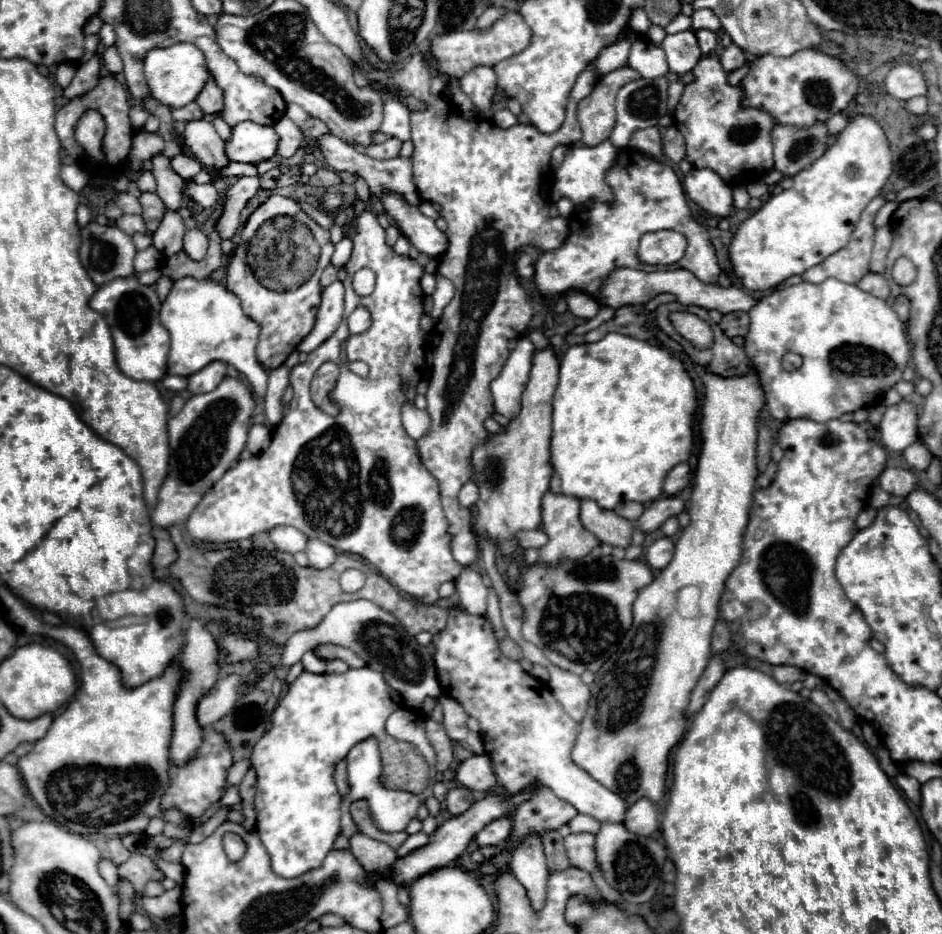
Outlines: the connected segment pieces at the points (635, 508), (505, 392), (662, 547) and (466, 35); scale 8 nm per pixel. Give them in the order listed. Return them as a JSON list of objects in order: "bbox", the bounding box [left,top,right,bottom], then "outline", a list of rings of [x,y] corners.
[{"bbox":[614,502,644,520],"outline":[[[622,502],[614,508],[614,512],[626,520],[638,520],[640,514],[644,512],[644,506],[638,502]]]},{"bbox":[490,336,534,418],"outline":[[[528,336],[518,338],[518,346],[512,350],[502,372],[492,380],[490,390],[494,396],[494,410],[504,418],[514,418],[520,412],[520,396],[526,386],[534,346]]]},{"bbox":[644,538,674,570],"outline":[[[658,538],[656,542],[652,542],[652,546],[646,550],[644,560],[648,562],[648,566],[652,570],[662,570],[668,562],[670,556],[674,554],[674,542],[670,538]]]},{"bbox":[430,12,530,78],"outline":[[[506,12],[490,30],[478,32],[478,30],[462,30],[462,32],[448,32],[444,36],[436,36],[432,40],[430,52],[438,60],[438,70],[452,76],[452,78],[462,78],[470,68],[478,64],[498,64],[504,58],[510,58],[518,54],[526,44],[530,42],[530,28],[522,20],[518,12]]]}]

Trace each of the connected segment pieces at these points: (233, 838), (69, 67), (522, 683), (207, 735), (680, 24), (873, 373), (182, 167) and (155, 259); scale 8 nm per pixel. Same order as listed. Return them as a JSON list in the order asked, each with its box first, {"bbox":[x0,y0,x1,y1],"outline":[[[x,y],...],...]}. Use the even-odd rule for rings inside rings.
[{"bbox":[224,834,246,860],"outline":[[[226,834],[224,836],[224,848],[226,848],[226,854],[230,856],[230,860],[240,860],[246,852],[246,846],[242,844],[242,838],[236,836],[236,834]]]},{"bbox":[55,62,77,88],"outline":[[[63,62],[59,64],[57,68],[55,78],[58,85],[62,88],[66,88],[75,76],[77,69],[74,64]]]},{"bbox":[434,608,628,824],"outline":[[[452,608],[448,614],[448,624],[438,634],[436,640],[434,662],[444,694],[458,700],[466,708],[466,712],[480,722],[484,752],[490,756],[496,780],[506,788],[506,792],[520,792],[522,788],[532,784],[532,780],[538,780],[542,786],[550,788],[560,800],[572,804],[580,814],[588,814],[598,822],[614,822],[614,824],[624,822],[628,808],[626,802],[616,792],[602,786],[598,780],[594,780],[588,772],[584,772],[570,760],[570,750],[578,736],[580,724],[564,712],[558,700],[554,700],[552,692],[544,688],[546,686],[544,682],[526,674],[516,660],[510,660],[500,652],[492,626],[486,618],[472,616],[464,610]]]},{"bbox":[162,728,232,816],"outline":[[[204,728],[204,742],[198,756],[194,758],[194,764],[188,764],[186,768],[178,766],[170,768],[170,792],[166,792],[166,796],[162,798],[162,810],[180,808],[188,816],[200,816],[210,804],[222,798],[226,772],[230,766],[232,766],[232,752],[226,740],[212,728]]]},{"bbox":[664,14,692,34],"outline":[[[678,14],[664,30],[668,32],[668,34],[676,34],[676,32],[682,32],[682,30],[686,30],[686,28],[692,28],[692,20],[690,20],[690,16],[684,16],[684,14]]]},{"bbox":[746,280,912,422],"outline":[[[824,280],[822,284],[800,282],[776,290],[770,296],[764,296],[758,302],[758,308],[750,312],[750,332],[746,334],[746,354],[752,366],[760,374],[760,384],[764,394],[768,394],[768,412],[778,420],[792,418],[810,418],[814,422],[826,422],[840,418],[846,412],[854,412],[864,406],[874,406],[882,394],[900,382],[904,368],[912,356],[912,346],[906,338],[904,322],[898,314],[886,304],[886,300],[860,290],[854,284],[840,280]],[[788,352],[798,352],[804,358],[802,368],[786,372],[780,366],[780,358]]]},{"bbox":[170,154,202,180],"outline":[[[178,154],[178,156],[172,158],[170,168],[172,168],[178,176],[182,176],[184,180],[192,180],[192,178],[202,170],[202,164],[196,162],[196,160],[192,160],[192,158],[188,158],[188,156],[184,156],[184,154]]]},{"bbox":[134,246,160,274],"outline":[[[150,246],[148,250],[138,252],[136,258],[134,258],[134,270],[136,270],[136,274],[142,274],[142,272],[158,268],[158,266],[160,266],[160,256],[158,256],[158,252],[154,252],[154,246]]]}]

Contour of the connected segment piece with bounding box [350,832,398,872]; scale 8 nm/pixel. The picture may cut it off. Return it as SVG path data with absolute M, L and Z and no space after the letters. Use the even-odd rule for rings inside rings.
M360 832L350 838L350 852L364 866L364 870L370 872L374 866L392 866L392 862L398 858L394 848Z

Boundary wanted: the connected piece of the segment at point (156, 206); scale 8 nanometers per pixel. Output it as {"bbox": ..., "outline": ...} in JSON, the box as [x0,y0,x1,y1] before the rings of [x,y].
{"bbox":[140,192,166,232],"outline":[[[142,192],[140,204],[142,204],[142,208],[144,208],[142,218],[144,218],[144,222],[146,222],[148,232],[156,232],[156,228],[158,228],[160,222],[162,222],[162,216],[164,216],[164,212],[166,212],[162,200],[160,200],[156,194],[152,194],[152,192]]]}

